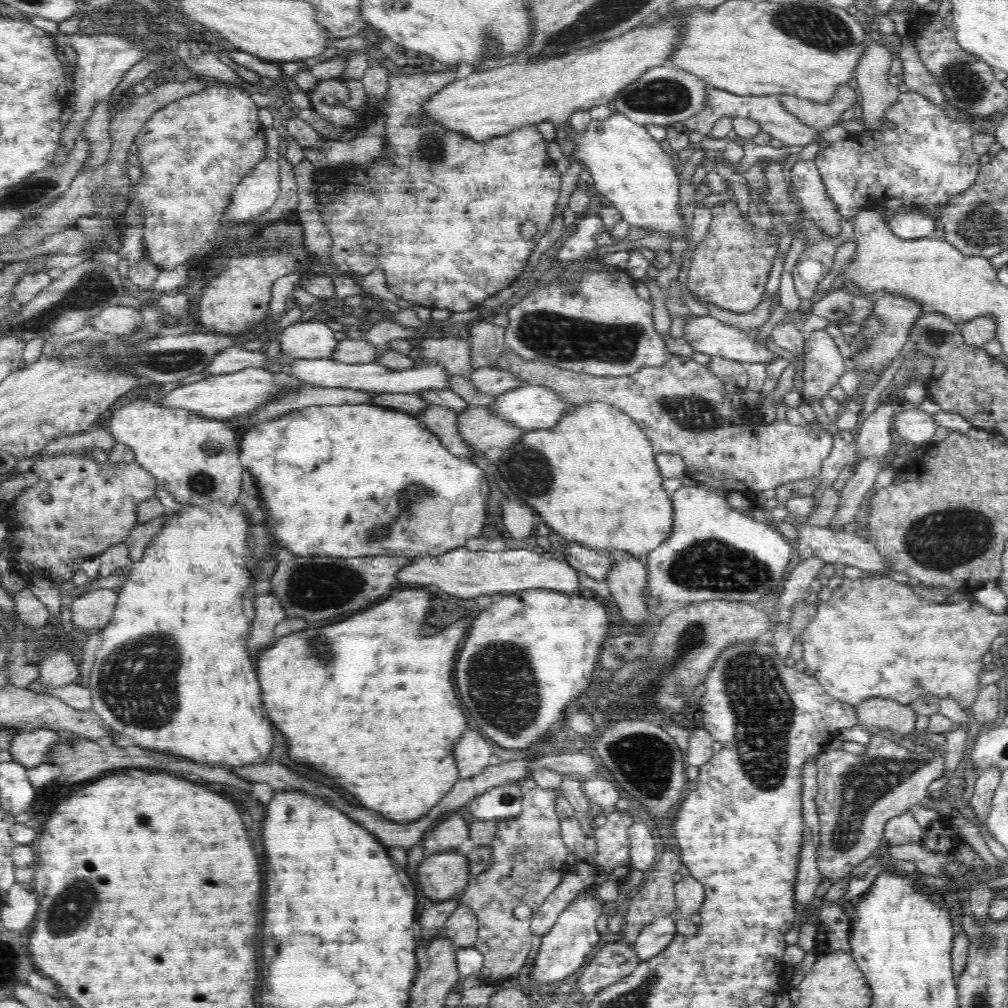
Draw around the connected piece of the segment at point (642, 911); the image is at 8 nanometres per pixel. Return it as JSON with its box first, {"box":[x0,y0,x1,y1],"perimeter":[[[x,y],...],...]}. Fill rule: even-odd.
{"box":[621,874,675,946],"perimeter":[[[644,874],[642,883],[644,886],[640,888],[638,894],[631,899],[624,919],[624,927],[622,928],[621,940],[624,943],[630,942],[632,946],[640,931],[650,924],[656,918],[668,916],[675,909],[675,887],[674,880],[670,878],[672,874]]]}

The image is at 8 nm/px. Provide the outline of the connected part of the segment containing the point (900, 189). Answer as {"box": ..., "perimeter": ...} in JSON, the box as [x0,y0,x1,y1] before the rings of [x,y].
{"box":[813,89,981,221],"perimeter":[[[909,89],[888,108],[886,119],[895,124],[895,129],[882,124],[876,130],[867,129],[847,139],[830,142],[813,159],[827,195],[835,201],[844,221],[890,198],[938,208],[964,192],[979,173],[981,164],[972,149],[970,138],[975,131],[970,120],[950,119],[940,106]]]}

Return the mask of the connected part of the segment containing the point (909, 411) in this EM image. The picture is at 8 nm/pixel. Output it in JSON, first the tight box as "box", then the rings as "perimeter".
{"box":[893,405,938,446],"perimeter":[[[900,405],[893,418],[896,432],[909,443],[910,446],[922,445],[930,442],[938,424],[930,414],[921,409]]]}

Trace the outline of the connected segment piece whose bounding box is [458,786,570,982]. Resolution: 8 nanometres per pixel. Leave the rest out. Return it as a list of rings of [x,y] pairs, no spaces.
[[[535,787],[525,789],[523,793],[522,812],[517,817],[499,820],[497,832],[489,842],[491,848],[491,863],[484,874],[471,877],[467,888],[458,896],[459,904],[474,911],[478,919],[477,939],[473,947],[481,952],[484,962],[478,976],[480,981],[494,982],[494,980],[514,979],[518,976],[520,968],[524,966],[524,961],[528,958],[528,953],[532,949],[534,934],[531,931],[529,919],[520,920],[514,915],[514,908],[519,904],[526,904],[535,913],[539,910],[544,899],[563,882],[569,874],[570,864],[566,863],[568,847],[564,844],[560,835],[560,818],[556,814],[556,794],[555,789],[544,790]]]

